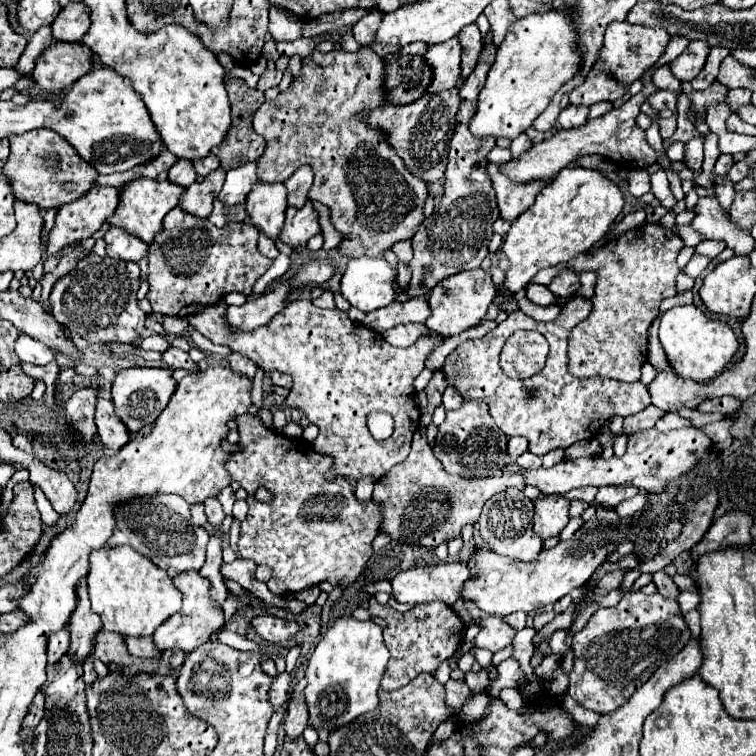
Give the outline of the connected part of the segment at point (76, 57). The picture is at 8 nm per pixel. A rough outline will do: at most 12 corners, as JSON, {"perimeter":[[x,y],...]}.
{"perimeter":[[52,43],[36,57],[34,81],[60,93],[92,67],[80,43]]}

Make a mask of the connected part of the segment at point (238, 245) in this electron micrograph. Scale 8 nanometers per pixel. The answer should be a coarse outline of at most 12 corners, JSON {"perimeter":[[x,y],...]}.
{"perimeter":[[184,213],[148,249],[152,311],[250,297],[272,265],[250,223]]}

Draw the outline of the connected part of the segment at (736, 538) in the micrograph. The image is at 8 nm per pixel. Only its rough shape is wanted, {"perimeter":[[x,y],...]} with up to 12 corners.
{"perimeter":[[742,511],[718,517],[702,541],[698,555],[732,545],[750,545],[754,519]]}

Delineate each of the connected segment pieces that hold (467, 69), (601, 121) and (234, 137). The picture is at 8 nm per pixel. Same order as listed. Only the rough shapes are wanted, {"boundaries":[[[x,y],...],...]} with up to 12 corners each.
{"boundaries":[[[478,25],[460,31],[462,81],[474,71],[482,53]],[[642,91],[580,127],[562,129],[500,169],[518,183],[552,179],[580,155],[644,169],[656,153],[636,125],[658,91]],[[230,79],[232,125],[212,149],[224,171],[258,161],[266,147],[252,117],[266,101]]]}

